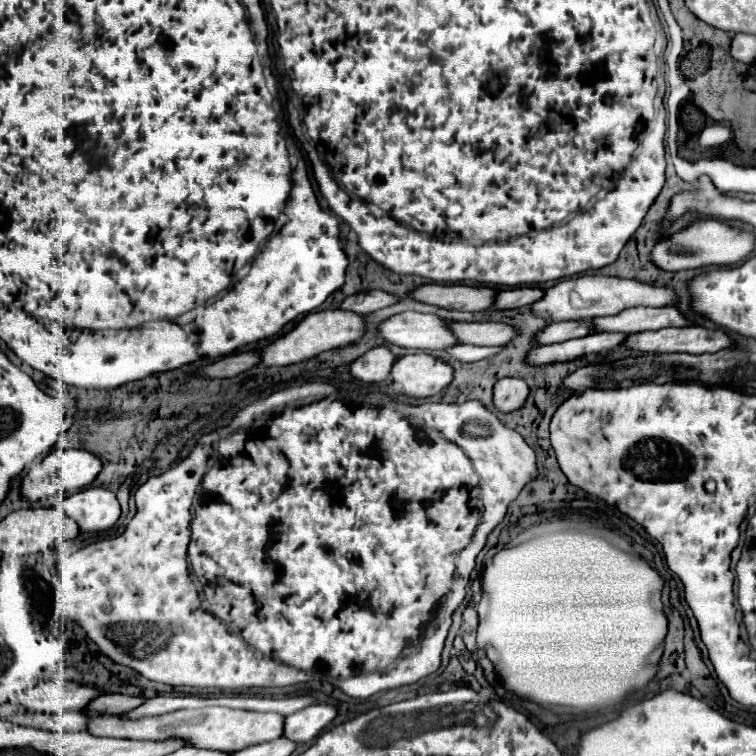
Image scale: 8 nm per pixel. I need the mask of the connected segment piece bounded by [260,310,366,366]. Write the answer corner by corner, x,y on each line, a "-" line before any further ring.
348,310
312,312
292,332
288,332
286,336
280,336
270,346
260,350
262,364
266,364
266,366
286,366
286,364
294,364
294,362
300,362
300,360
314,358
316,354
320,354
324,350
342,348
342,346
350,346
350,344
358,342
364,336
364,330
366,330
366,320
364,320
362,314
348,312

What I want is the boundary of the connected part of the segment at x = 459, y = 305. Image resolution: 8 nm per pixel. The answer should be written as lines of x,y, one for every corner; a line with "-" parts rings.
424,284
414,288
410,294
414,300
436,304
448,310
464,310
464,312
478,312
494,308
494,296
498,294
496,288
488,286
464,286
464,284

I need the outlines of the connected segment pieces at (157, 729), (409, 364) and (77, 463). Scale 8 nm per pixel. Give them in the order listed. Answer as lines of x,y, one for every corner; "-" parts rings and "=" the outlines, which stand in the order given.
200,708
200,710
178,710
166,716
154,716
148,720
118,720
118,716
102,716
96,712
88,712
90,728
88,732
102,738
128,738
128,740
182,740
188,746
218,750
218,752
238,752
246,746
262,744
268,740
276,740
282,736
284,716
278,714
260,714
246,710
230,710
230,708
=
408,354
392,366
392,380
400,382
410,398
428,398
442,392
454,380
454,368
430,354
=
66,448
66,450
52,450
36,468
32,468
28,472
28,476
22,482
22,494
28,500
40,500
44,496
52,496
52,494
72,494
78,492
82,488
86,488
88,484
92,484
92,480
100,474
102,470
102,462
98,460
98,456
94,456
88,450
82,448

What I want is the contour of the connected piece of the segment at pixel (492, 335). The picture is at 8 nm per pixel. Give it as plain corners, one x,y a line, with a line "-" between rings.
454,322
450,324
450,328
458,336
460,344
464,342
476,346
504,346
518,336
518,330
514,326
502,322
480,322
480,324

